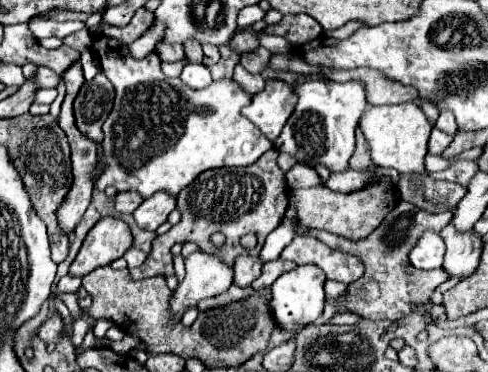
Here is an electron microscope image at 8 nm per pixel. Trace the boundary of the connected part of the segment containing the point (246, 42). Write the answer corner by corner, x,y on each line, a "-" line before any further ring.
237,30
237,36
231,40
231,46
241,54
253,52
259,48
259,38
253,30

